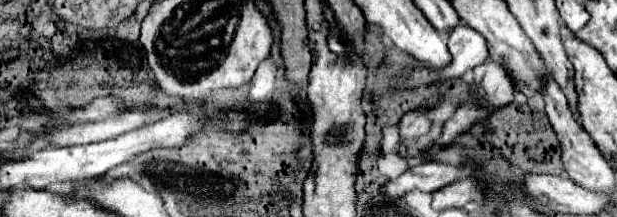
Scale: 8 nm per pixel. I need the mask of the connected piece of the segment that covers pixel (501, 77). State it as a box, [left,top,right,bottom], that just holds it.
[474,61,514,109]

